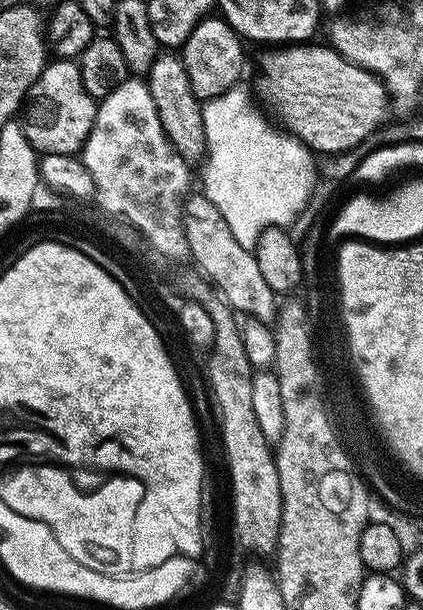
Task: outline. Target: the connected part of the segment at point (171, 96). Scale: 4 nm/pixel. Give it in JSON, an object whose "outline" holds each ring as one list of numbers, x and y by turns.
{"outline":[[176,52,157,53,148,69,146,81,154,108,158,108,158,120,162,120,162,128,176,151,189,160,203,159,204,107,194,88,190,88,190,76,186,76,183,57]]}

